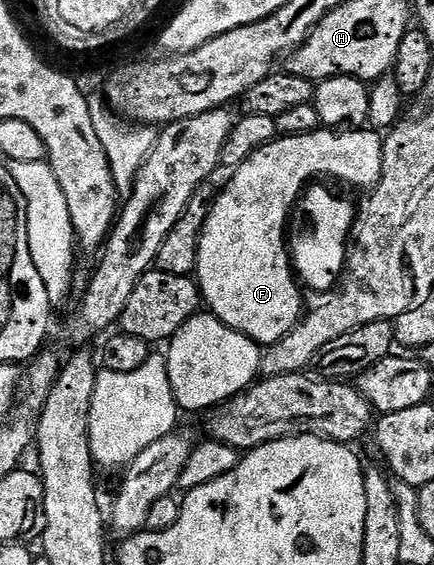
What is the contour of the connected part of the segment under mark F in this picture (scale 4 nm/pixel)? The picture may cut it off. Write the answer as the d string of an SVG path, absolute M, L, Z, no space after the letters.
M318 130L298 136L281 136L255 150L255 154L230 175L233 177L226 182L225 188L223 184L218 191L201 231L195 279L201 289L204 307L229 328L242 332L259 346L279 342L279 338L286 336L303 315L302 289L295 279L287 251L287 225L303 189L310 182L325 178L321 176L330 176L353 188L372 190L382 174L383 140L373 130Z

